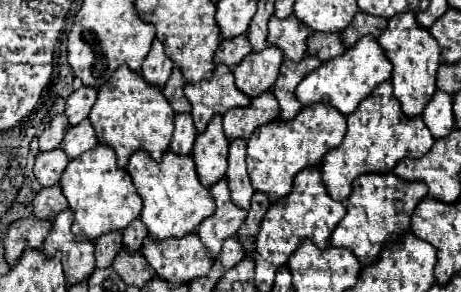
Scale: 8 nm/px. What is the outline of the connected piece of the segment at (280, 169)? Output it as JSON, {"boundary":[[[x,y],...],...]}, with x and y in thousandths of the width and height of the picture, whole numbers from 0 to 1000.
{"boundary":[[[714,356],[666,363],[627,418],[592,411],[557,438],[557,452],[536,486],[536,589],[553,658],[579,664],[588,692],[614,685],[636,644],[640,596],[657,575],[696,568],[701,534],[740,493],[748,445],[748,397]]]}

